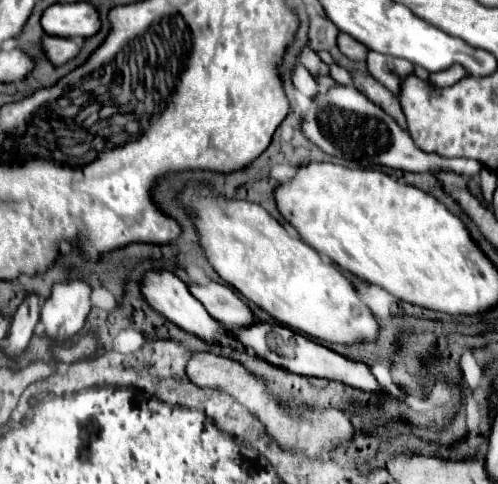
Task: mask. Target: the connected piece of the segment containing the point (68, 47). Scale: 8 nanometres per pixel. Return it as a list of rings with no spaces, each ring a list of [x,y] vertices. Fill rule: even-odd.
[[[48,36],[42,40],[42,44],[46,50],[46,56],[56,66],[62,66],[74,60],[80,54],[80,46],[82,46],[82,42],[76,38],[58,38],[58,36]]]

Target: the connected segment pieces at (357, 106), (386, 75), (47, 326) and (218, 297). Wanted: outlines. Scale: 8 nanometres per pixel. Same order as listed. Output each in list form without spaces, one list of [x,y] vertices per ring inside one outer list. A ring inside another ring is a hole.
[[[336,84],[312,98],[310,110],[302,116],[300,130],[322,152],[360,168],[390,166],[408,172],[452,170],[462,176],[476,176],[482,168],[480,162],[466,158],[440,158],[436,154],[424,154],[418,146],[414,146],[410,134],[400,130],[400,126],[382,108],[372,104],[368,98],[362,98],[356,88],[342,84]]]
[[[368,50],[366,66],[368,72],[396,96],[400,92],[402,80],[414,72],[414,66],[404,58],[390,58],[388,54],[378,54],[374,50]]]
[[[68,280],[52,286],[50,298],[42,304],[40,320],[50,340],[64,342],[78,334],[90,314],[92,288],[84,280]]]
[[[208,282],[206,286],[188,286],[190,294],[210,312],[212,318],[218,318],[224,326],[236,330],[236,328],[246,328],[258,320],[250,314],[250,308],[234,294],[232,288],[218,284],[218,282]]]

